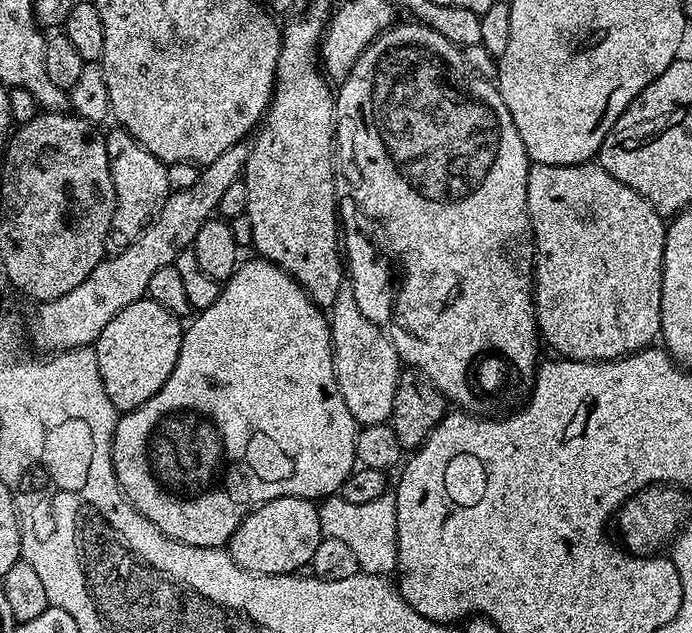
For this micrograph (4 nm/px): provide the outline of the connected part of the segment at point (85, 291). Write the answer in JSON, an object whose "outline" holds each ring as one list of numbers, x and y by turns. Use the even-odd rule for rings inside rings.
{"outline":[[241,142,230,146,230,150,226,150,226,154,222,154,218,158,214,158,214,162,203,165,200,168,198,182,194,182,194,186,186,186,186,190,173,191,162,206,160,213,156,215,155,220,139,236,131,242,125,243,128,245,125,246,124,252,118,253,117,256,109,255,101,260,98,266,94,266,90,278,86,278,86,282,82,282,82,286,74,286,74,290,70,290,70,294,62,294,62,298,43,301,37,307,40,309,37,310,36,317,32,320,32,332,30,328,30,340,32,336,33,346,41,348,44,351,41,353,55,354,69,352,71,348,87,348,95,345,102,330,106,330,106,322,110,322,110,318,114,318,122,310,126,310,126,306,145,299,154,270,175,264,178,254,191,249,194,238,198,238,198,230,202,230,204,223,213,219,214,213,219,209,222,194,226,194,226,189,232,186,236,180,241,179,242,169,248,162,249,151,249,145]]}

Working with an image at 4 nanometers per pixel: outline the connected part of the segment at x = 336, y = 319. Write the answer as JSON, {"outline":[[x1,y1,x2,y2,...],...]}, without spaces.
{"outline":[[348,282,338,286,338,298,334,298,330,309,330,323,336,381,350,414,360,426,391,421,394,390,402,371,402,361,392,345,391,335,358,310,354,290]]}

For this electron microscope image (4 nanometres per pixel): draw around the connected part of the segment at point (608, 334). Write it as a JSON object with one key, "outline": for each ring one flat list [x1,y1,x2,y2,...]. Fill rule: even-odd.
{"outline":[[599,163,582,164,532,164,528,169,526,182,528,217,532,223,532,245,536,248,534,257,534,303,536,306,536,327,543,343,553,348,557,357,565,360,618,360,631,352,640,352,660,336,660,299,662,298,662,270,664,269,664,237,666,224,660,213,646,202,630,186,618,182]]}

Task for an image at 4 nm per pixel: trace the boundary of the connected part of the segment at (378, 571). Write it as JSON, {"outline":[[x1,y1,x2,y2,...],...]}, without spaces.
{"outline":[[385,494,374,502,346,502,334,495,319,501,320,531,325,537,338,538,351,549,357,559,359,571,365,576,391,577,398,562,398,514,396,497]]}

